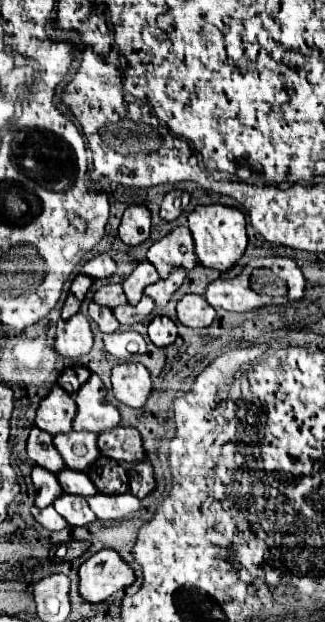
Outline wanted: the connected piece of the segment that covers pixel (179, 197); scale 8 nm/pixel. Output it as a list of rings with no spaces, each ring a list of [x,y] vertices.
[[[184,190],[168,192],[162,200],[162,206],[160,206],[160,218],[164,222],[176,220],[182,214],[182,210],[188,206],[188,200],[190,200],[190,196]]]

